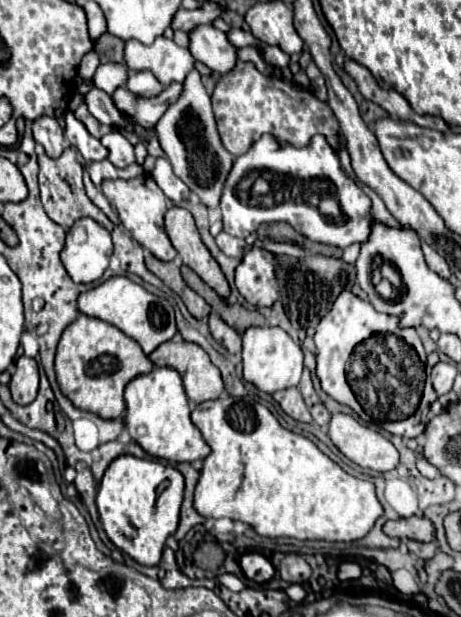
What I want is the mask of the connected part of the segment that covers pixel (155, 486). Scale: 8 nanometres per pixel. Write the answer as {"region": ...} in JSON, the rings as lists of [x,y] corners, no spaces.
{"region":[[[121,455],[107,467],[99,491],[97,509],[107,537],[141,565],[157,565],[165,539],[175,533],[179,523],[179,507],[183,499],[183,477],[171,465]]]}

